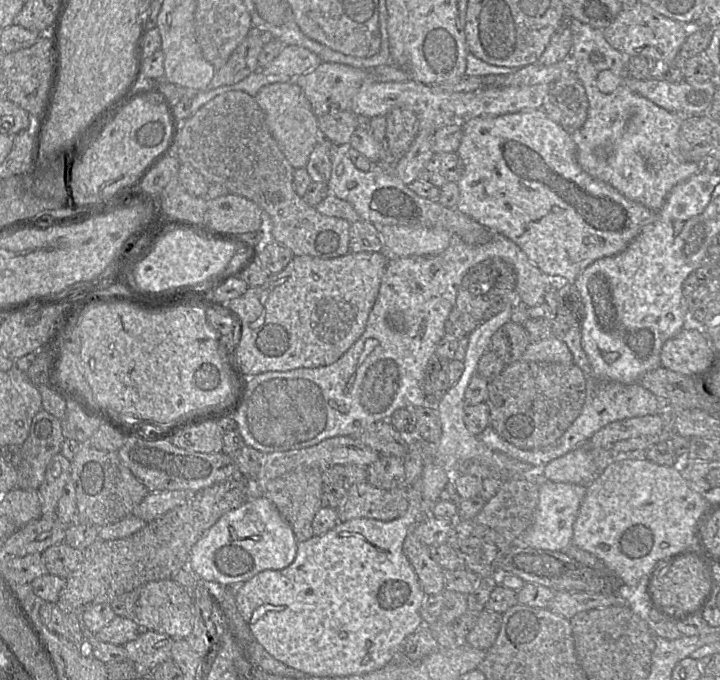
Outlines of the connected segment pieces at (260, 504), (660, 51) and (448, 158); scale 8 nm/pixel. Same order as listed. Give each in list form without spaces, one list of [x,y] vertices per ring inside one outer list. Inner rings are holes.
[[[265,496],[252,497],[240,507],[223,514],[204,533],[190,551],[188,569],[200,579],[212,581],[223,587],[237,587],[264,570],[281,570],[295,559],[298,541],[290,524]]]
[[[638,2],[635,5],[624,7],[616,19],[602,32],[605,40],[627,58],[646,57],[661,64],[669,64],[677,57],[690,33],[690,27],[667,18],[649,6]]]
[[[437,152],[424,165],[417,180],[429,182],[437,187],[457,182],[463,175],[464,165],[456,152]]]

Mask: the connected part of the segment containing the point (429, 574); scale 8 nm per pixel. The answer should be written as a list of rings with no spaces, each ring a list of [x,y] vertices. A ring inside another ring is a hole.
[[[412,531],[403,542],[403,553],[426,596],[439,594],[444,590],[444,569],[431,558],[429,546],[422,543]]]

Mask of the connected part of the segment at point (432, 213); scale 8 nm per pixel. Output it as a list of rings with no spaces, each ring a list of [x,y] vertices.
[[[332,145],[331,163],[331,175],[327,182],[329,193],[349,202],[360,219],[368,221],[375,226],[441,227],[449,232],[450,238],[455,235],[470,245],[484,244],[493,235],[491,230],[460,212],[455,207],[445,207],[437,200],[418,196],[392,170],[386,169],[384,166],[374,166],[366,172],[357,169],[349,158],[345,146]]]

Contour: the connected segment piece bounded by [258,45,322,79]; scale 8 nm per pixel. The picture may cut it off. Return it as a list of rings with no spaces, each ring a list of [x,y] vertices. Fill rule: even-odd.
[[[287,45],[267,67],[258,70],[264,74],[285,74],[295,79],[315,69],[321,62],[312,51],[296,45]]]

